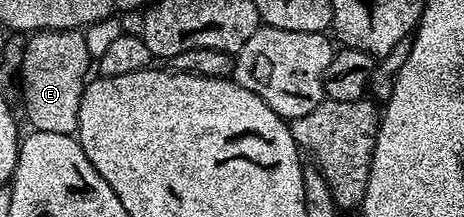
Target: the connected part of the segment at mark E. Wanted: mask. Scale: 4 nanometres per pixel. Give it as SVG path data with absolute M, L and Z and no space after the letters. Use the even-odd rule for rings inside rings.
M41 29L27 38L24 46L24 62L19 71L22 90L22 110L28 116L33 130L58 132L60 135L75 134L80 128L78 111L82 103L84 86L89 80L88 41L83 32L74 29Z

